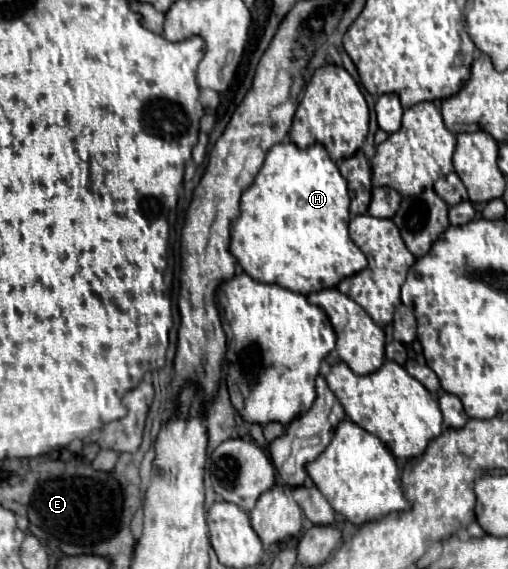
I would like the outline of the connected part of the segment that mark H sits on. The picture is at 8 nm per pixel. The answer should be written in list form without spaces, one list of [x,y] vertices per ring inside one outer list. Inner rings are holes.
[[[292,142],[276,144],[266,154],[262,170],[254,178],[252,186],[242,194],[240,216],[232,222],[230,254],[234,254],[242,270],[256,282],[278,282],[278,286],[286,286],[288,290],[304,296],[324,288],[336,288],[338,282],[368,266],[366,256],[348,236],[348,206],[348,184],[338,172],[336,164],[328,158],[324,146],[314,144],[300,150]]]

